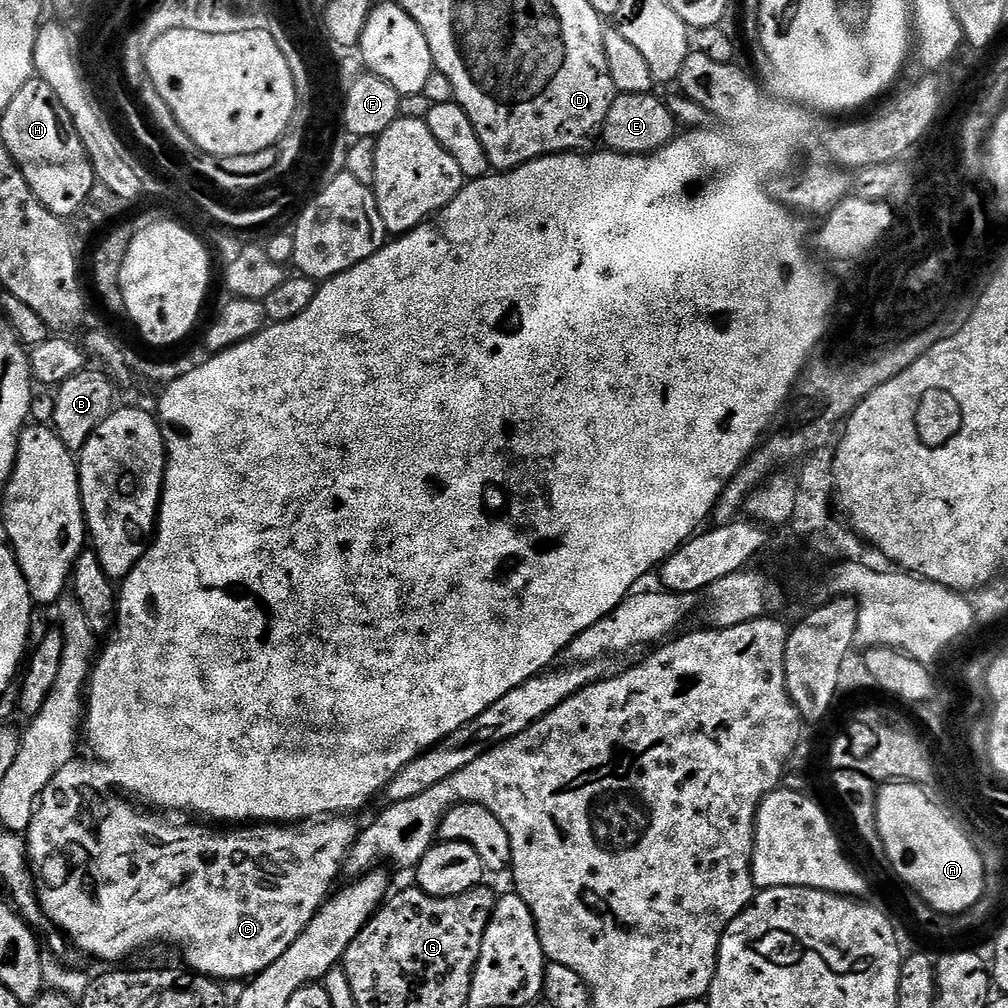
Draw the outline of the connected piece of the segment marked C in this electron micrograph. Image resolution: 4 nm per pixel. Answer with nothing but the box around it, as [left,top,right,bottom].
[26,758,358,982]

